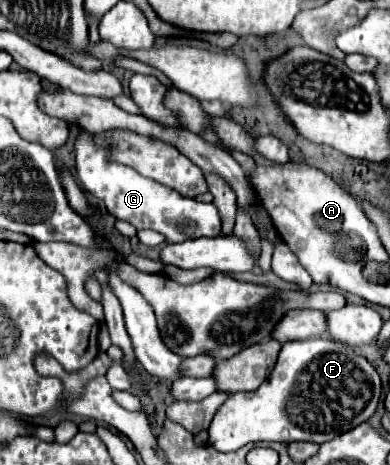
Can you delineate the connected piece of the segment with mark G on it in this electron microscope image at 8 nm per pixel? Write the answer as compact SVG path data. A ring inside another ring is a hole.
M85 132L77 140L75 150L77 150L79 184L91 196L101 198L109 214L115 216L117 220L125 220L133 224L137 230L153 228L165 234L167 242L185 242L189 238L219 236L221 220L213 204L203 204L203 202L195 202L193 198L179 196L179 192L141 176L137 170L129 166L123 166L119 162L109 162L105 148L97 146L89 132Z

